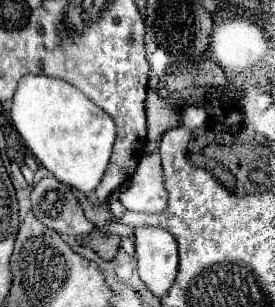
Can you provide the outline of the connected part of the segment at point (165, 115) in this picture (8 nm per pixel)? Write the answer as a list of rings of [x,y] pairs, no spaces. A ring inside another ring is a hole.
[[[153,90],[147,92],[145,106],[147,106],[147,114],[149,114],[149,120],[147,120],[147,140],[157,140],[167,130],[177,128],[181,124],[179,116],[175,118],[175,114],[173,114],[173,112],[179,112],[179,108],[169,104],[167,100],[163,100]]]

